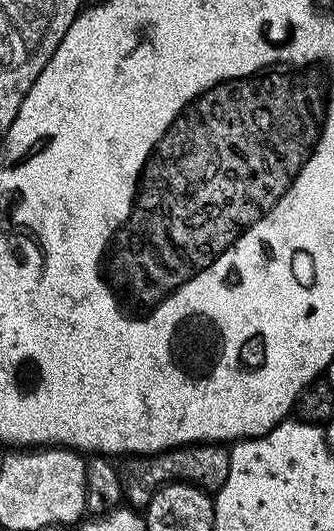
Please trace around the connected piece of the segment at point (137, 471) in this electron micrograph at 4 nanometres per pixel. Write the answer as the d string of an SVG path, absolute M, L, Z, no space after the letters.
M190 443L187 447L175 447L171 451L158 451L157 454L148 457L129 457L124 460L125 468L120 468L121 494L124 502L133 509L143 509L155 497L160 487L166 487L168 483L194 483L202 491L216 493L227 481L227 473L231 469L229 460L230 448L219 443Z

